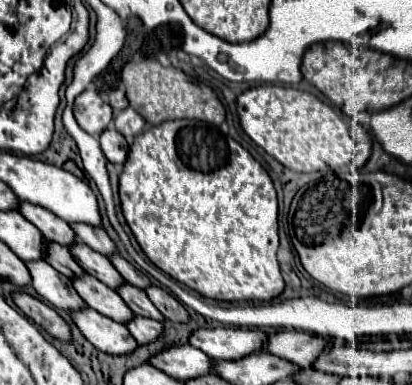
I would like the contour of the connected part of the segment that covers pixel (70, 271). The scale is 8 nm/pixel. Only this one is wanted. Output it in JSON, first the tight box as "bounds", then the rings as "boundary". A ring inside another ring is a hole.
{"bounds":[46,241,84,277],"boundary":[[[46,241],[46,263],[50,263],[66,277],[76,277],[78,273],[84,273],[76,259],[68,253],[68,249],[64,245],[56,245],[54,241]]]}

